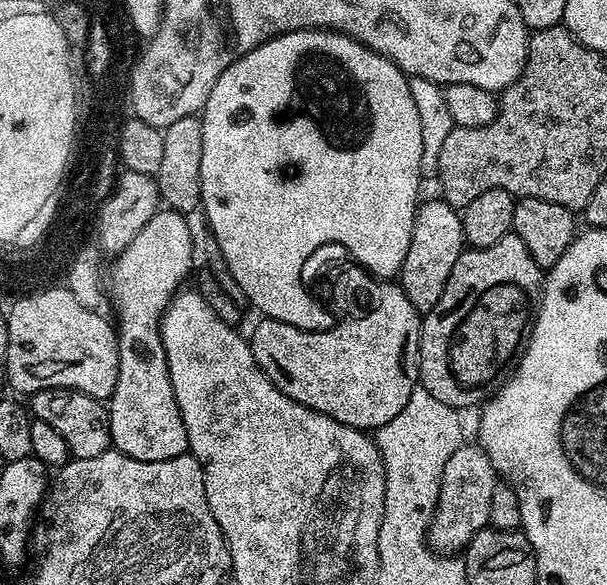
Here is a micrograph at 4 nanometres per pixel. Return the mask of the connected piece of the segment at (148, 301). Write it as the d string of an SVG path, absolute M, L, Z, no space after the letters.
M160 209L148 221L148 225L144 225L144 229L140 229L140 233L136 233L134 240L124 248L123 251L117 252L113 256L114 268L110 271L110 283L108 279L108 295L114 298L114 311L118 314L116 318L116 330L118 333L118 376L116 377L116 389L110 395L108 400L108 410L110 412L110 442L113 450L124 453L128 457L132 457L136 461L168 461L172 457L180 457L187 454L190 450L190 442L188 441L188 433L184 429L184 421L180 417L180 405L176 405L176 393L172 393L172 381L168 377L168 361L164 353L164 345L162 344L162 315L166 311L166 307L170 304L170 298L180 290L182 283L186 279L186 274L190 271L190 266L194 263L194 251L196 255L196 239L190 236L190 227L186 224L187 216L180 211L172 211L169 209Z

